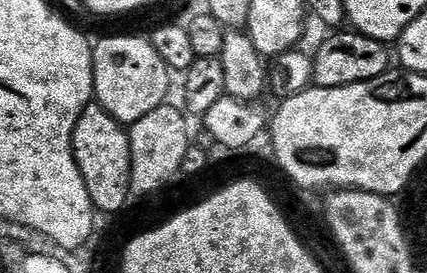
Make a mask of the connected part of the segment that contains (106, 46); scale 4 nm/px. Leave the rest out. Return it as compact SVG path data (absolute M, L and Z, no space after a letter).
M114 35L111 39L102 39L93 44L94 52L94 99L97 106L103 107L117 123L129 125L148 117L157 107L167 102L166 94L170 91L170 68L160 61L160 53L150 44L149 38L141 39L138 35Z

